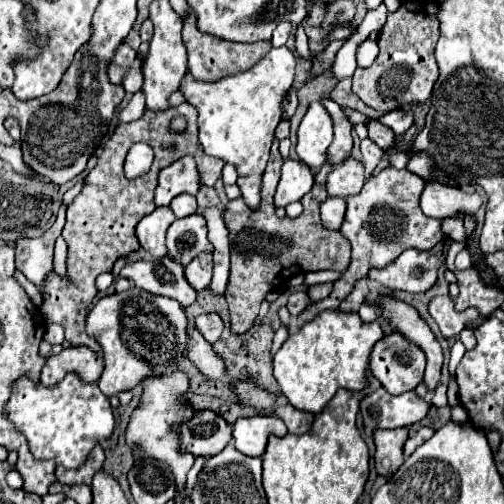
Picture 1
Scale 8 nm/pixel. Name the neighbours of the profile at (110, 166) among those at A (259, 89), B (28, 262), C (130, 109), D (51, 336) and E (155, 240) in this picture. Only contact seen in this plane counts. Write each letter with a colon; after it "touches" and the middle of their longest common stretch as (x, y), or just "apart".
A: touches (198, 135)
B: touches (64, 223)
C: touches (131, 120)
D: touches (61, 328)
E: touches (138, 222)

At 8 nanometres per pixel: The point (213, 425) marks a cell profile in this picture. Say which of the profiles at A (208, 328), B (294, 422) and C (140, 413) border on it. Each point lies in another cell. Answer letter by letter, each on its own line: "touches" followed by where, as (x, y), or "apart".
A: apart
B: apart
C: touches (180, 436)

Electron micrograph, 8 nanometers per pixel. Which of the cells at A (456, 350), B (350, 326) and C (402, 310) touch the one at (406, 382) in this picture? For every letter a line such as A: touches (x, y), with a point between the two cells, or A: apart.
A: apart
B: touches (370, 352)
C: touches (416, 346)

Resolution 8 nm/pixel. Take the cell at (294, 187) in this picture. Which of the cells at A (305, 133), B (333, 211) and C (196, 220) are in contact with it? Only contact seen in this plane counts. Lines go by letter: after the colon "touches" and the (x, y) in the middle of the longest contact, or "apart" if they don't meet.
A: touches (307, 164)
B: apart
C: apart

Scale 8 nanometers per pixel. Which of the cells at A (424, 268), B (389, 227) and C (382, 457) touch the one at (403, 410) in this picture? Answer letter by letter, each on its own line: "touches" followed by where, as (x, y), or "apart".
A: apart
B: apart
C: touches (391, 428)

